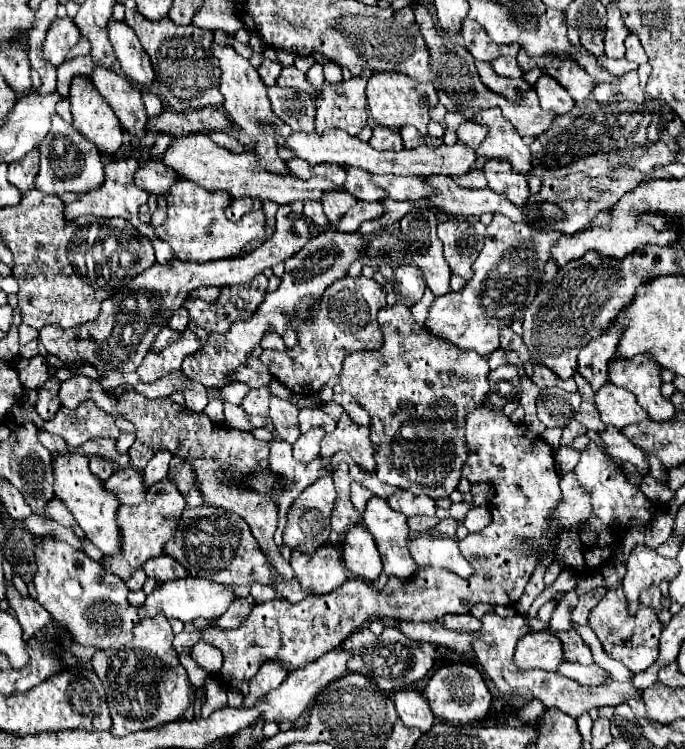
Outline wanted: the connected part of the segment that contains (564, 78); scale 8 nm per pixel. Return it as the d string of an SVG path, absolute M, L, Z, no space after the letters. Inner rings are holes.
M521 49L517 61L523 71L539 67L543 73L555 77L577 103L589 99L593 91L593 79L589 77L589 73L585 73L585 69L577 65L577 61L569 61L569 57L553 57L553 55L529 57L527 51Z

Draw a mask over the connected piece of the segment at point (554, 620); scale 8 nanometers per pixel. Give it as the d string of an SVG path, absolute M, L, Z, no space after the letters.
M569 591L557 605L557 609L553 611L553 617L551 617L551 629L557 633L557 631L569 631L573 629L571 625L571 611L573 607L577 605L577 593L575 591Z

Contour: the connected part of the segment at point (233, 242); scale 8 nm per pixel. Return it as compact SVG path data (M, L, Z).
M179 179L169 193L169 215L161 227L155 229L157 237L171 245L173 253L181 261L207 263L213 259L239 257L243 247L255 237L267 237L265 233L265 213L251 211L245 213L237 223L229 221L223 209L229 205L229 193L225 191L207 191L201 185Z

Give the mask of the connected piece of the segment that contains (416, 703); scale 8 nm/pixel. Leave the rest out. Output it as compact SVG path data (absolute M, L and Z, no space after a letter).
M399 689L399 691L395 691L393 693L393 703L395 703L399 719L407 727L419 727L425 733L435 723L433 711L429 709L427 701L423 699L421 693L417 693L413 689Z

